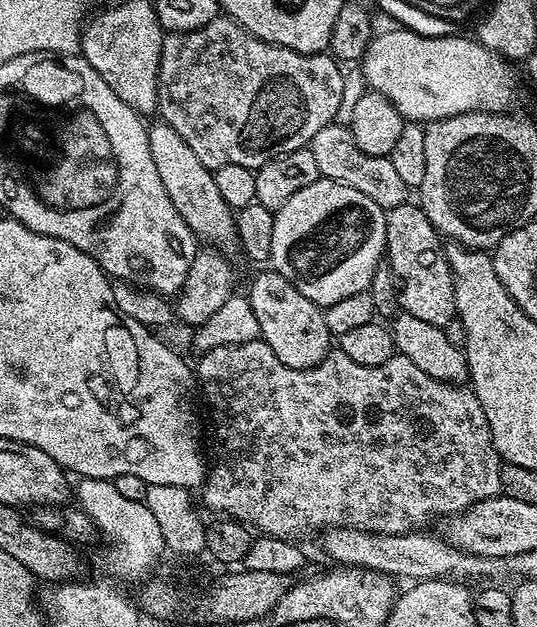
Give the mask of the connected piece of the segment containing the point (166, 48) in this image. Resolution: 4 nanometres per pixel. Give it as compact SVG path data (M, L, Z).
M218 17L194 31L178 31L165 35L157 78L157 109L160 122L175 129L175 133L179 133L183 141L187 141L187 149L191 149L191 153L195 153L195 157L199 157L199 161L203 161L203 165L207 165L210 171L215 172L223 165L243 165L256 169L283 153L291 153L300 147L308 147L315 133L319 133L319 129L334 122L339 101L343 96L344 79L342 64L332 54L304 55L286 47L276 47L273 43L265 43L259 37L255 37L247 29L238 25L235 20Z

